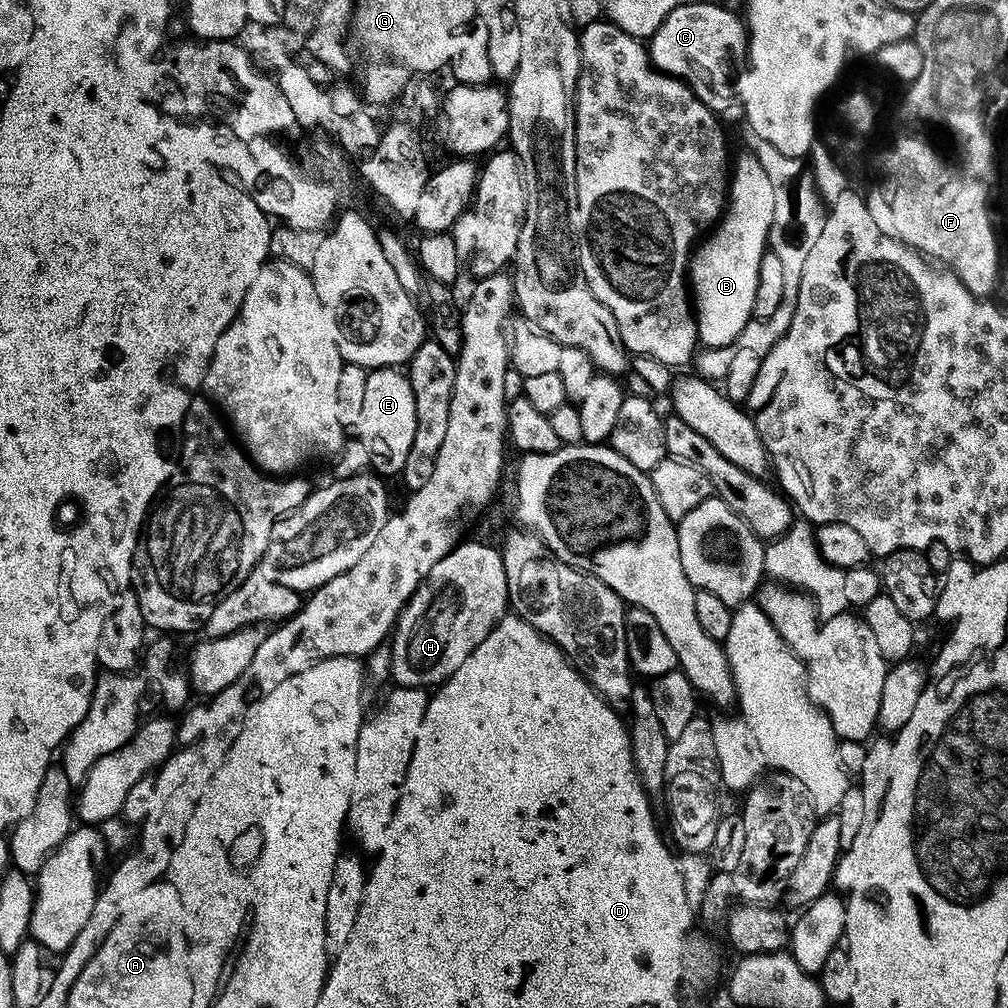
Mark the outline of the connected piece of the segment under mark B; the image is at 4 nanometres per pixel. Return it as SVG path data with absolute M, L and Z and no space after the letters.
M771 182L730 184L726 207L718 223L695 245L690 257L690 296L694 301L696 334L699 343L705 349L735 345L743 328L753 319L759 266L762 263L764 252L769 247L769 232L774 218L774 202L775 187L771 185Z

